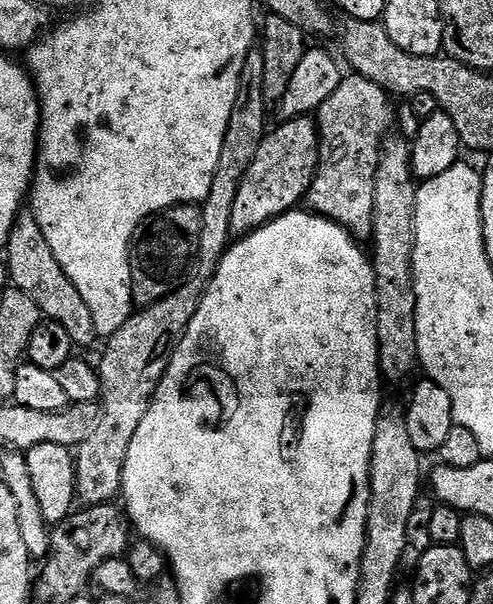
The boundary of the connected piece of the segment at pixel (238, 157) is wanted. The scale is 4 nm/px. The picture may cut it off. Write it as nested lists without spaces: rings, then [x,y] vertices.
[[[254,48],[247,54],[243,72],[240,73],[239,93],[228,120],[223,152],[219,152],[215,180],[211,180],[211,192],[207,192],[204,202],[200,203],[203,228],[199,232],[199,252],[194,258],[193,273],[163,300],[134,311],[123,327],[104,343],[105,350],[100,362],[97,362],[101,384],[97,422],[89,438],[75,452],[77,495],[82,505],[106,505],[120,495],[123,468],[132,437],[147,414],[150,400],[169,367],[171,356],[177,351],[187,325],[198,311],[202,296],[218,271],[221,258],[229,250],[233,236],[230,232],[232,205],[235,204],[239,184],[255,160],[269,128],[269,106],[263,96],[263,73],[263,54],[260,49]]]

